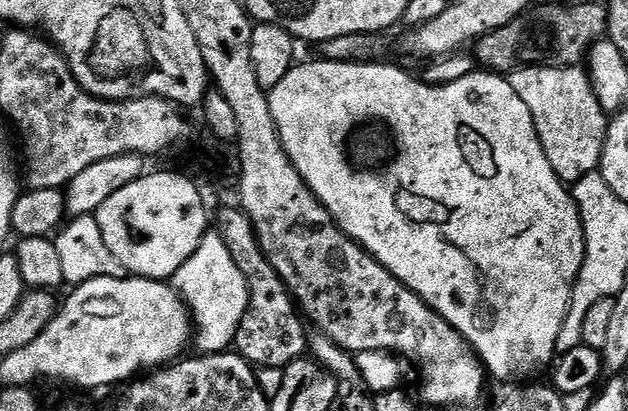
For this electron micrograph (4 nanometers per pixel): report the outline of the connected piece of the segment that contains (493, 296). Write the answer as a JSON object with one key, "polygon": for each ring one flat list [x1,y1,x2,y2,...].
{"polygon":[[318,60,319,62,307,62,292,66,291,71,285,76,285,80,281,80,281,84,277,84,271,91,269,97,271,99,271,115,275,121,275,130,279,134,279,139,283,145,283,153,289,156,289,160,295,166,297,172,303,177,304,184,315,194,315,198,320,204,331,213,331,219,338,224,342,230,351,238,352,242,356,242,358,246,362,246,368,253,372,254,376,260,384,266,390,274,397,280,401,280,401,284,405,284,414,292,416,296,430,310,435,310,440,317,444,318,451,327,462,336,465,341,475,351,480,362,483,363,486,373,491,374,495,378,500,378,503,382,511,382,514,378,523,378,519,380,527,380,530,374,535,374,539,369,550,367,553,359,556,357,557,336,561,332,561,324,567,315,567,309,571,303,571,293,575,287,577,276,581,272,581,264,585,260,585,236,583,235,583,225,581,224,581,216,579,215,579,205,575,203,575,199,571,197,570,189,564,183,560,182,559,177,553,172,553,168,549,164,549,160,545,156,545,152,539,143,539,137,535,131,533,124,533,116,529,116,529,108,525,108,525,104,521,101,521,96,517,96,517,92,513,92,510,81,501,74,488,74,486,72,476,72,465,76,461,80,453,80,453,84,445,84,444,86,430,86,428,82,415,78,411,74,406,74,399,66,382,66,382,61,373,62,329,62,326,60]]}

